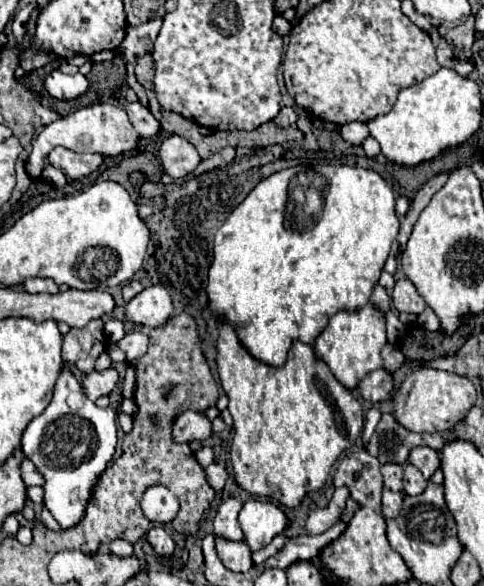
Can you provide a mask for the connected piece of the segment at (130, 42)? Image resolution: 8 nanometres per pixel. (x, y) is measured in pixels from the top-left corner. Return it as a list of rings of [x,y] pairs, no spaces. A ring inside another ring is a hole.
[[[151,18],[145,24],[139,26],[127,26],[127,36],[123,40],[123,52],[125,52],[125,60],[127,60],[127,86],[135,90],[135,94],[139,96],[139,102],[143,106],[147,106],[147,96],[143,86],[135,80],[133,68],[135,68],[135,60],[137,56],[151,52],[153,50],[153,40],[157,38],[157,32],[161,30],[163,18]]]

